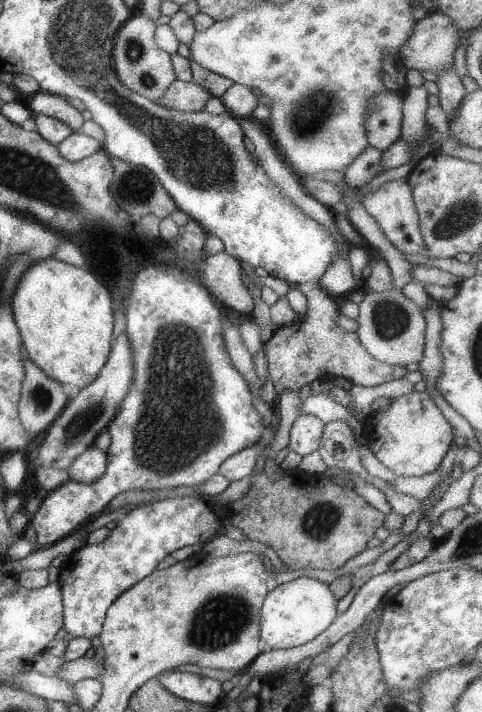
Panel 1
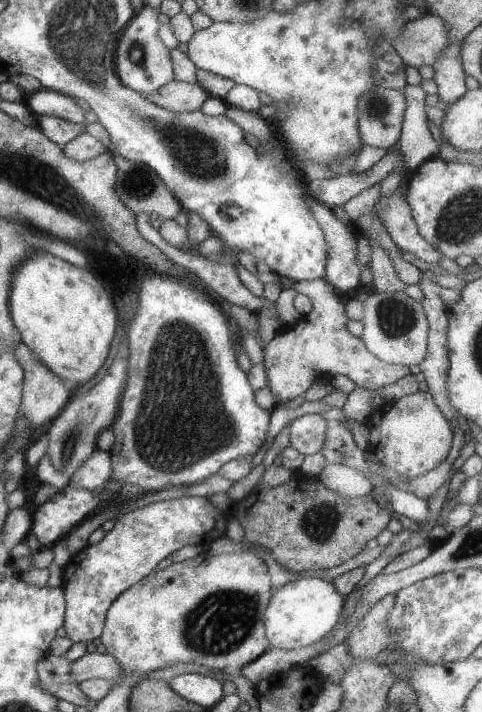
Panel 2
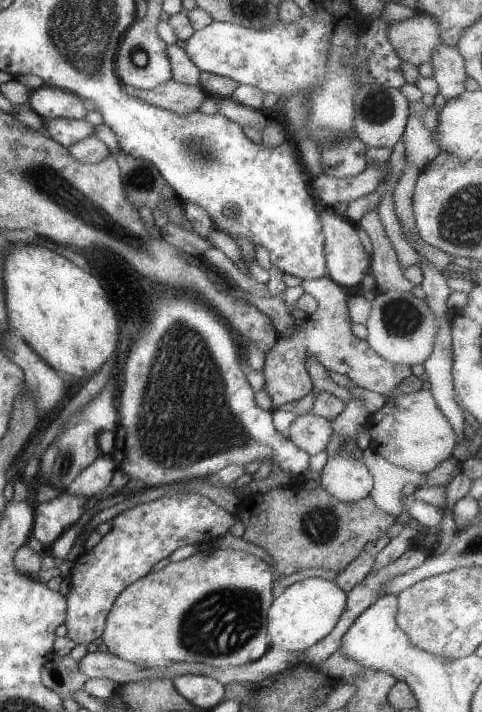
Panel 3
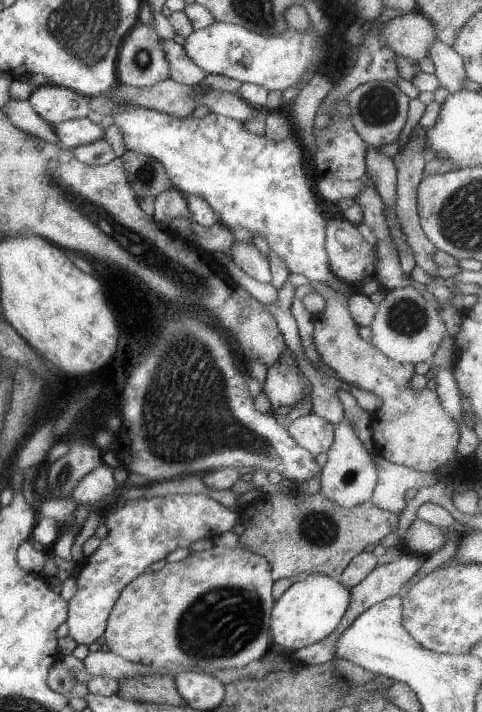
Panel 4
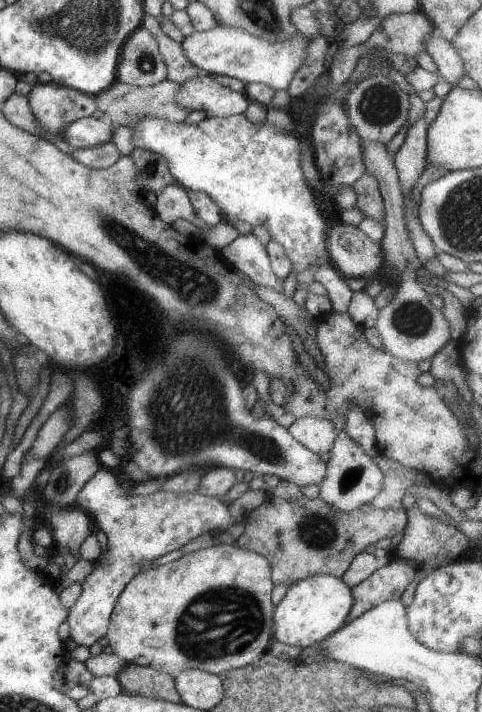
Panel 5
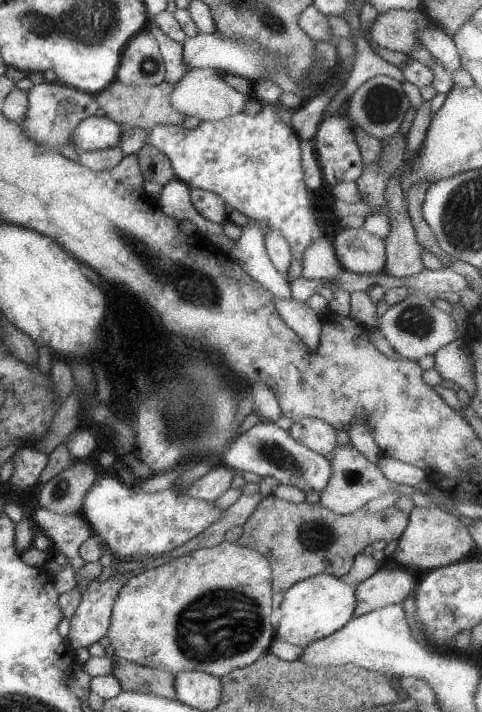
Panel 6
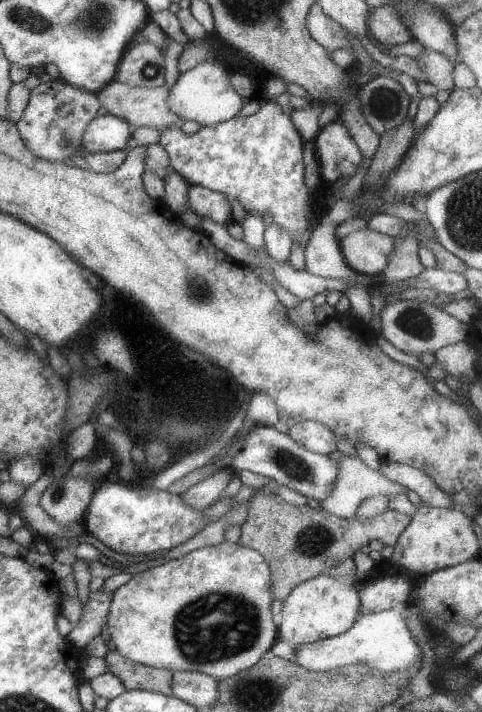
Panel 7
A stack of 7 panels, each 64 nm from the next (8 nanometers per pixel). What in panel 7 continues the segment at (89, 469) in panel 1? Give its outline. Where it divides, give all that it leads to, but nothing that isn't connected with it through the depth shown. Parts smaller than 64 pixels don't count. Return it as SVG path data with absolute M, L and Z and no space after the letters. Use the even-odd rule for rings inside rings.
M108 478L94 489L84 527L104 544L104 551L127 554L154 554L170 550L186 542L204 528L203 510L185 504L181 495L173 495L153 487L139 488L117 483ZM105 587L89 592L89 600L83 607L80 622L75 624L75 629L68 636L65 636L69 644L76 648L85 648L95 636L100 635L102 628L107 624L111 594Z

